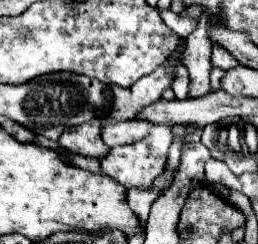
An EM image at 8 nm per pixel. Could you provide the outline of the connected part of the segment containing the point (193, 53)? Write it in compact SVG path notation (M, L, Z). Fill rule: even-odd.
M199 16L197 30L187 38L183 64L189 70L189 98L211 94L209 70L211 70L211 42L207 38L207 16Z

